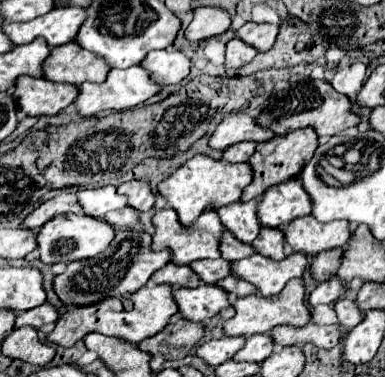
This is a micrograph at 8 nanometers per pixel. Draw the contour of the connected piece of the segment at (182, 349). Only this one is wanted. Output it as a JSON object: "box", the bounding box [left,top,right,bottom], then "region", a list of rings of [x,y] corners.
{"box":[139,314,205,360],"region":[[[175,314],[171,322],[155,336],[139,342],[139,348],[151,356],[163,356],[165,360],[185,358],[189,350],[203,338],[205,326],[201,322],[191,322],[181,314]]]}

